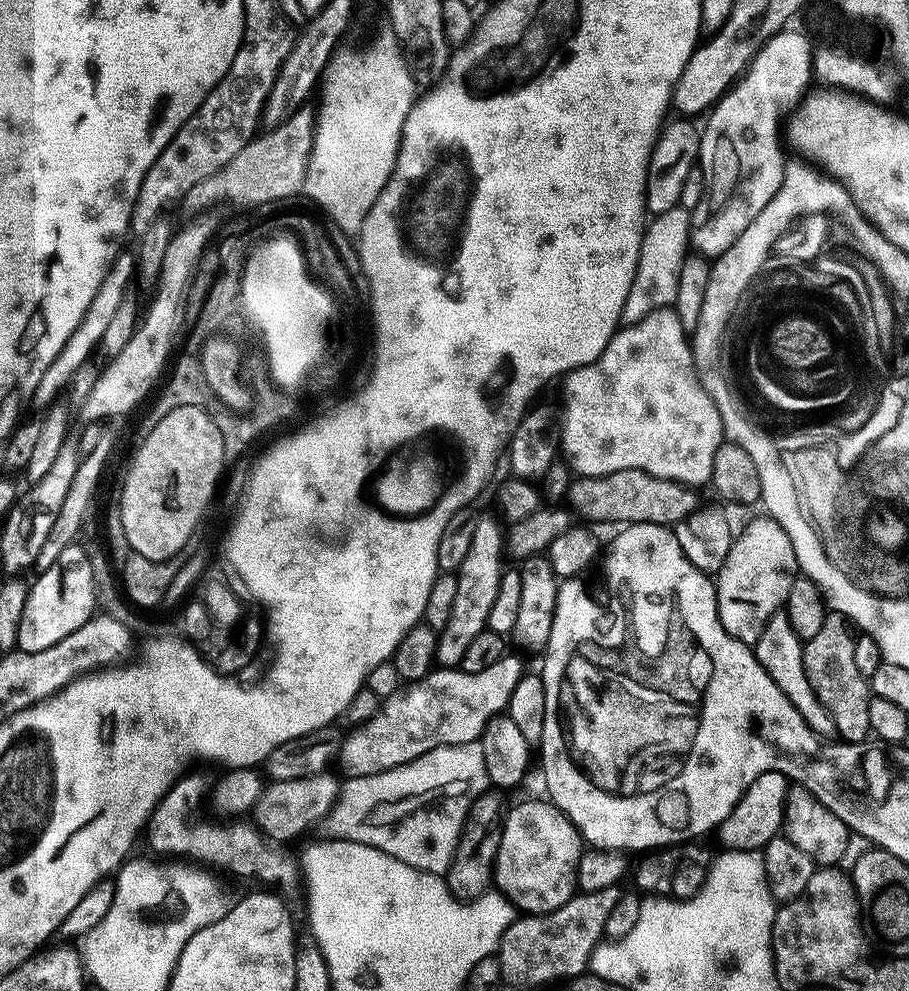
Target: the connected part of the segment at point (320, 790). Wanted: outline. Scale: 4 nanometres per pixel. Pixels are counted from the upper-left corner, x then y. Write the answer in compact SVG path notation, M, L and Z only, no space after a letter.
M331 771L319 772L310 778L294 778L293 780L274 780L265 787L264 793L258 798L254 809L255 825L260 828L265 836L273 842L284 842L280 840L296 840L303 832L308 832L320 819L327 817L336 805L336 800L340 797L342 787L341 781L332 777Z

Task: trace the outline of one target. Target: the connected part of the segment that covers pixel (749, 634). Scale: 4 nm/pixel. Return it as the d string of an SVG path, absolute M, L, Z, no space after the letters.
M759 514L744 529L735 533L730 554L726 554L726 562L715 573L714 583L716 586L716 609L720 615L722 626L735 640L740 640L743 644L752 646L762 634L764 624L768 619L781 611L790 594L790 586L795 582L798 575L796 566L796 555L794 546L790 546L790 538L782 526L767 514Z

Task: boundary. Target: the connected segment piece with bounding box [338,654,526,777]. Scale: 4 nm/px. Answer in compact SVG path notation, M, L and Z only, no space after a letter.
M511 654L500 656L498 662L486 666L486 670L477 672L461 672L459 667L433 670L426 678L409 683L396 695L387 697L367 724L353 727L352 733L347 733L344 746L340 749L339 763L344 763L349 777L369 776L385 772L394 766L408 764L414 758L435 748L465 744L471 740L479 741L488 723L507 709L510 694L514 694L514 686L518 686L520 677L525 675L525 672L523 662Z

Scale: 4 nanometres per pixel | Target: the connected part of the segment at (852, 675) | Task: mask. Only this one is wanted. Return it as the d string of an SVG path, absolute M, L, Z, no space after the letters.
M829 611L822 630L818 630L814 638L803 641L803 645L806 678L810 678L814 694L818 694L818 702L822 702L830 718L834 718L837 737L849 744L865 743L870 736L870 684L858 674L858 665L854 662L854 632L849 621L840 613Z

